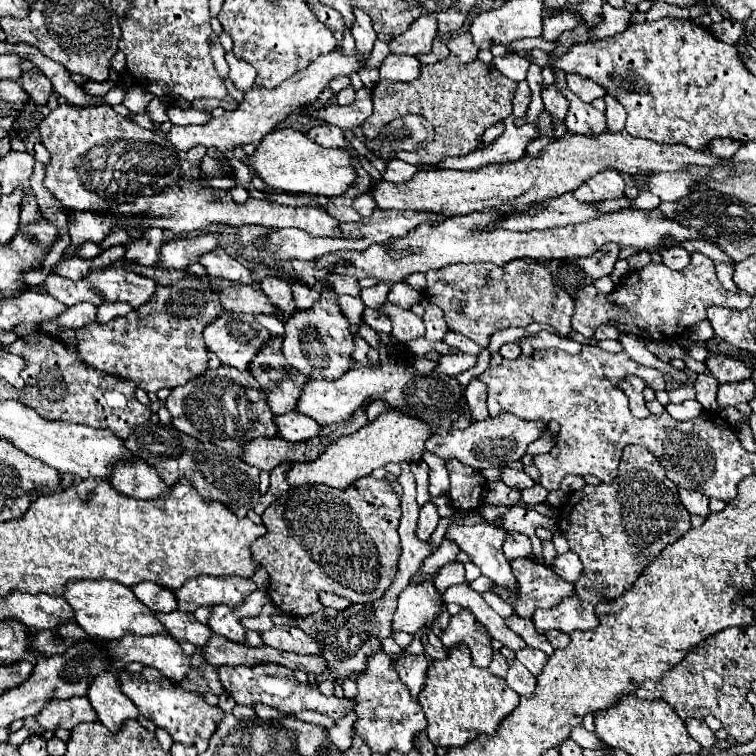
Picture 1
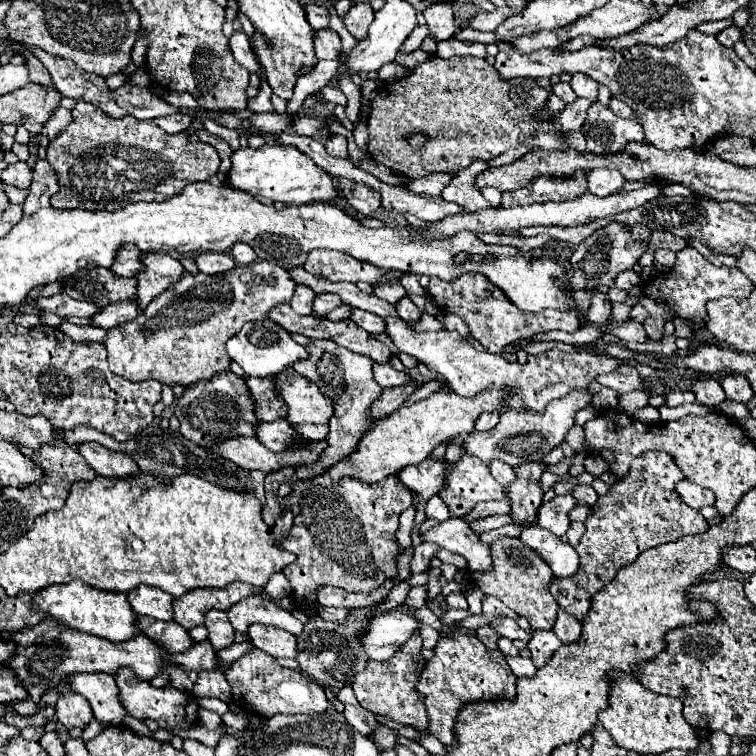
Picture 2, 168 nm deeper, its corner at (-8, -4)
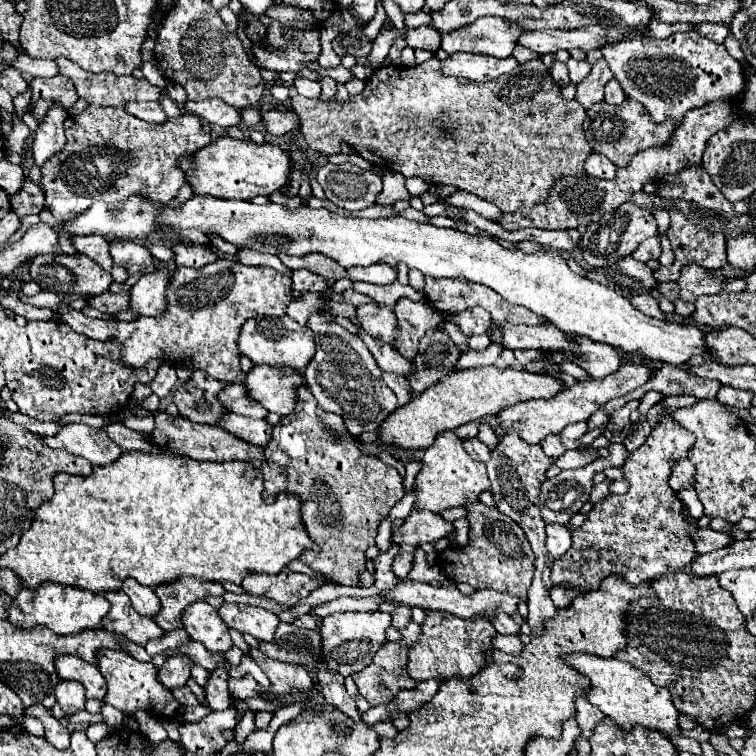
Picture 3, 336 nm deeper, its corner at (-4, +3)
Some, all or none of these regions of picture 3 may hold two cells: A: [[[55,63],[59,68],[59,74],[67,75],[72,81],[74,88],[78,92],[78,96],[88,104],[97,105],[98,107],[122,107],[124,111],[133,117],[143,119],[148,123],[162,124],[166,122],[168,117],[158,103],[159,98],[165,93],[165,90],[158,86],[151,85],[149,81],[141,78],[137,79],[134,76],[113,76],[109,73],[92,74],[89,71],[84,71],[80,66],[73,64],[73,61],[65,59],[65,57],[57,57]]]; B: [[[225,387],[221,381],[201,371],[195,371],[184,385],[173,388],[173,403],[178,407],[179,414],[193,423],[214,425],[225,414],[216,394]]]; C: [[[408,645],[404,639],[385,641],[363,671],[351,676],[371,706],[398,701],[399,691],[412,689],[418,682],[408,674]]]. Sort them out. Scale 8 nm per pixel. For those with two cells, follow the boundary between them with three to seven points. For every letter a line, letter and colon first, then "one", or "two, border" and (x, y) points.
A: two, border (157, 101), (132, 100), (122, 107)
B: one
C: one

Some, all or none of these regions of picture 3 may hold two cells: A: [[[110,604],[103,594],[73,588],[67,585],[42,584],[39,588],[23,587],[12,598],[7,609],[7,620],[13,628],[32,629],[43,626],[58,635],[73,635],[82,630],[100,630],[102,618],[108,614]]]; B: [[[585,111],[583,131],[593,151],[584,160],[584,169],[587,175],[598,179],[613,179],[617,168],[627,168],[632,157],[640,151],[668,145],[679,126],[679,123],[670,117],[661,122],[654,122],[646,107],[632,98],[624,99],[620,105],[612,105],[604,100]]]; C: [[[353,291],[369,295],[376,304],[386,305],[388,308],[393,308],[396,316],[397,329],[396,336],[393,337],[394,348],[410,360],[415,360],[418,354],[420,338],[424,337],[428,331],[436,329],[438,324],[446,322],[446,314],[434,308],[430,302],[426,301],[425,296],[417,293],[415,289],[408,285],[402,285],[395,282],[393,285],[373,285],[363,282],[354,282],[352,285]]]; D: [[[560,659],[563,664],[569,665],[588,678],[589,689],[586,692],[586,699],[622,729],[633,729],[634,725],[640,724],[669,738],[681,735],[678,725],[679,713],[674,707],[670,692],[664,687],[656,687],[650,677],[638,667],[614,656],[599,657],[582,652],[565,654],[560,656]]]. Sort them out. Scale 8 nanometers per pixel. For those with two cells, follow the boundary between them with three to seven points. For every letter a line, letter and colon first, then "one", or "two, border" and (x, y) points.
A: one
B: two, border (593, 151), (598, 150), (617, 167)
C: two, border (425, 300), (417, 301), (404, 296), (393, 305), (393, 308)
D: one

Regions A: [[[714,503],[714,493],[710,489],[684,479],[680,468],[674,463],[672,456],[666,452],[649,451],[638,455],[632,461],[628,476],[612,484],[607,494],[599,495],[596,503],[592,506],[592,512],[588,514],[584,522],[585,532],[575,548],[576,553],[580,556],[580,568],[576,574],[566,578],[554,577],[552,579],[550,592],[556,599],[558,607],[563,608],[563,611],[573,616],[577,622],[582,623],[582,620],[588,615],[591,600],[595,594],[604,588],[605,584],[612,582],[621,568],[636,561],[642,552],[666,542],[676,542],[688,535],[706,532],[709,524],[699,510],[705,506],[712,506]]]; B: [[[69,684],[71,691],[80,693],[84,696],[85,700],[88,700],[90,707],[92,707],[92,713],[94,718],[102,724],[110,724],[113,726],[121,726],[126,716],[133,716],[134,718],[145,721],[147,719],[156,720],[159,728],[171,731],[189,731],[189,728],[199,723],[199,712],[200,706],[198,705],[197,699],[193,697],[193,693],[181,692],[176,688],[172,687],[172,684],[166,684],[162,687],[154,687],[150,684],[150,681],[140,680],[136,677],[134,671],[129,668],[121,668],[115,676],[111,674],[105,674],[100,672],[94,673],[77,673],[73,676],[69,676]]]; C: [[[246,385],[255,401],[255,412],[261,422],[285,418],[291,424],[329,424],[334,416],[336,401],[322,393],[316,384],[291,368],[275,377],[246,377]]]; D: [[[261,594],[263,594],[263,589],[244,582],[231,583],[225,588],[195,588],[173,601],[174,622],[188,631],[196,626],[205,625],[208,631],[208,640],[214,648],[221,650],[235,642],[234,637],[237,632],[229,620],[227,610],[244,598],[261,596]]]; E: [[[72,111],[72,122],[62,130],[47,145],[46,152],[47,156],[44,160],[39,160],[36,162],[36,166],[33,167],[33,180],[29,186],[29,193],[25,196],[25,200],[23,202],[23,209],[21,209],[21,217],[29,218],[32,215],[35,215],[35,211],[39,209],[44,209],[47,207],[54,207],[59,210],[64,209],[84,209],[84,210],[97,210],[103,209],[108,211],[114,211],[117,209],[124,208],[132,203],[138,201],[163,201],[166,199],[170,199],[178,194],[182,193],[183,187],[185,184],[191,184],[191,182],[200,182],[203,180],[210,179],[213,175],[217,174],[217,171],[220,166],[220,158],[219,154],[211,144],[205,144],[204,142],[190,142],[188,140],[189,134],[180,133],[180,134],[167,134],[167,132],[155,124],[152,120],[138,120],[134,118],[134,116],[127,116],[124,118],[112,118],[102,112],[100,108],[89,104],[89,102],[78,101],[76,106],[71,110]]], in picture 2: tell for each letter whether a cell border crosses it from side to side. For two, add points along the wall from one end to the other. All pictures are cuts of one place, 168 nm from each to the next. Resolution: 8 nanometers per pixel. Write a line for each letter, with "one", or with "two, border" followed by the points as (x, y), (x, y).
A: two, border (683, 479), (675, 486), (675, 492), (688, 506), (698, 511)
B: two, border (114, 676), (119, 700), (128, 713)
C: two, border (275, 377), (275, 387), (287, 406), (285, 417)
D: two, border (226, 611), (217, 608), (210, 609), (204, 616), (204, 624)
E: two, border (46, 159), (55, 172), (58, 187), (49, 198), (51, 206)

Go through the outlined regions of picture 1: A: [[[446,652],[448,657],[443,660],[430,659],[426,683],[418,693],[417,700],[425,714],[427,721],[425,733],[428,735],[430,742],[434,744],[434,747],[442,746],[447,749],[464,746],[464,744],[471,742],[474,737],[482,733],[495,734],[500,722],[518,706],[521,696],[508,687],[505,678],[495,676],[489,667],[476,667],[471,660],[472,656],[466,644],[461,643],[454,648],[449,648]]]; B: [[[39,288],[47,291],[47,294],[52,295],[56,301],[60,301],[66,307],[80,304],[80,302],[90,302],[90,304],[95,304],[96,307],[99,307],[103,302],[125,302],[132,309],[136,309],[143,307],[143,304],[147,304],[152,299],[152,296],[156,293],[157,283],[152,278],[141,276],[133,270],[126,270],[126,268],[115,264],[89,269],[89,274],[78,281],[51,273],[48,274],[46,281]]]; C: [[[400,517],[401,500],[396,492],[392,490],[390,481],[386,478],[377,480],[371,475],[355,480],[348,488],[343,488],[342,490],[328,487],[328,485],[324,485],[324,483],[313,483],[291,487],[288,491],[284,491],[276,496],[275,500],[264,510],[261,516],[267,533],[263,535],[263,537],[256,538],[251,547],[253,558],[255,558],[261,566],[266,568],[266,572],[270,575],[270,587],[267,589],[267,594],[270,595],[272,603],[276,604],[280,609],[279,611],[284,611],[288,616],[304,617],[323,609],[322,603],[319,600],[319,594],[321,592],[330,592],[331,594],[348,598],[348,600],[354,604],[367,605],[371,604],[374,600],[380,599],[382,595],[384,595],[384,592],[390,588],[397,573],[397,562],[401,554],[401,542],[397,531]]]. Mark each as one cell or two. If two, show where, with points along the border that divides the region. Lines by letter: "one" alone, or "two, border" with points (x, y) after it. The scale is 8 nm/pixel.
A: one
B: one
C: one

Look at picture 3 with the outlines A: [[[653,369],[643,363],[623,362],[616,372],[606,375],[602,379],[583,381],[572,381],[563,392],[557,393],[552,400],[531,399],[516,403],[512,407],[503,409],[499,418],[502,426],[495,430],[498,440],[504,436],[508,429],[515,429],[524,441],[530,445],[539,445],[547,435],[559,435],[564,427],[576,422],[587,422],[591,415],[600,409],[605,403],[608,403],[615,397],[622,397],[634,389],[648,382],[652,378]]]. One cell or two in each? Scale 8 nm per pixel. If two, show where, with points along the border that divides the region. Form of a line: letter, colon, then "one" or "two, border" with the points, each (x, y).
A: one

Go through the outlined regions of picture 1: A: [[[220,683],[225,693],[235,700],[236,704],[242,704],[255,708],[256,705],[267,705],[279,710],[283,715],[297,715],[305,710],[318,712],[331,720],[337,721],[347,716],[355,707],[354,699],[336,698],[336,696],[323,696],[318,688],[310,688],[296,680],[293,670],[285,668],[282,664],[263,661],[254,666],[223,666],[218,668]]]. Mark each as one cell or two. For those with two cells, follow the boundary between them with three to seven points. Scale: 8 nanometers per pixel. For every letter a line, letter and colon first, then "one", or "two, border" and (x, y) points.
A: one

